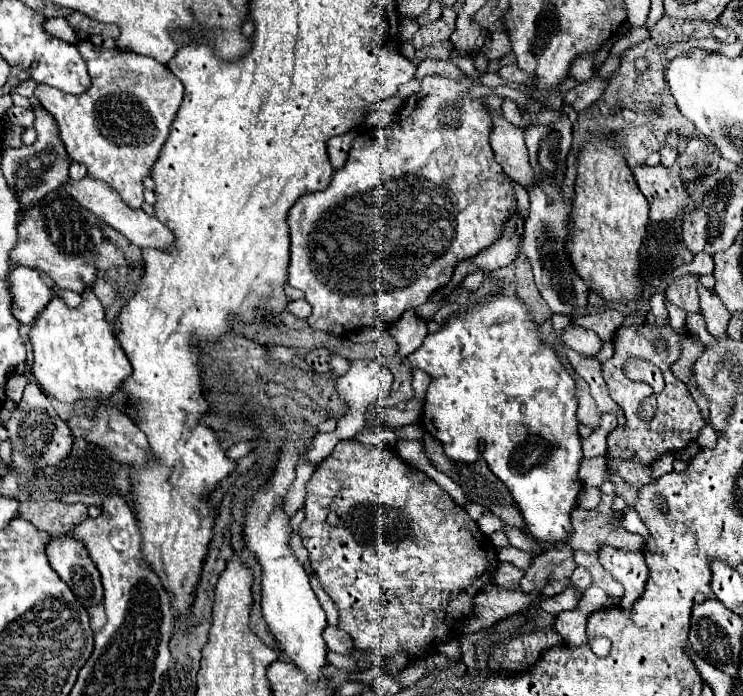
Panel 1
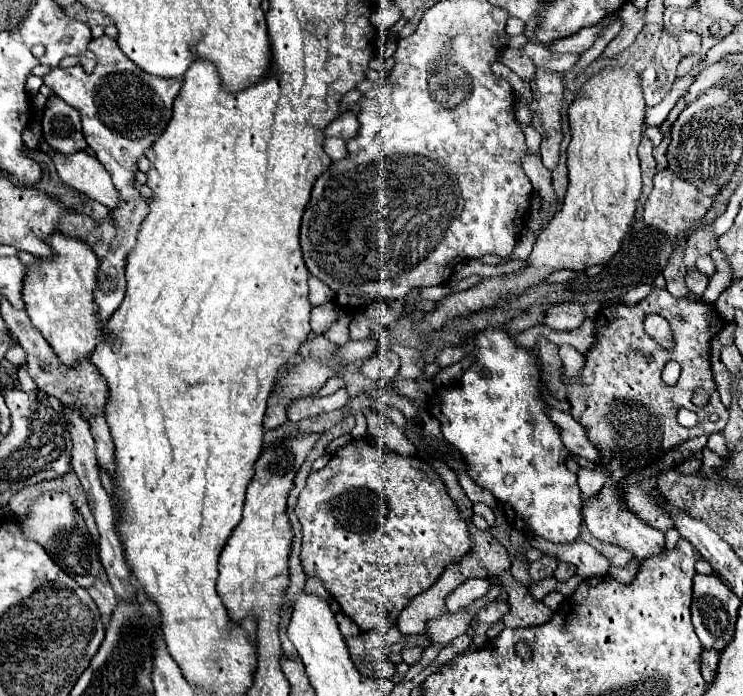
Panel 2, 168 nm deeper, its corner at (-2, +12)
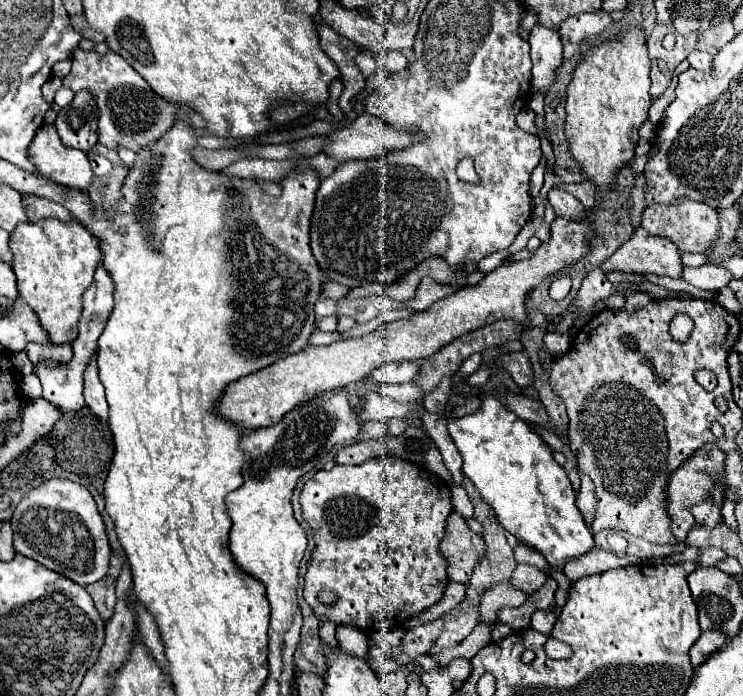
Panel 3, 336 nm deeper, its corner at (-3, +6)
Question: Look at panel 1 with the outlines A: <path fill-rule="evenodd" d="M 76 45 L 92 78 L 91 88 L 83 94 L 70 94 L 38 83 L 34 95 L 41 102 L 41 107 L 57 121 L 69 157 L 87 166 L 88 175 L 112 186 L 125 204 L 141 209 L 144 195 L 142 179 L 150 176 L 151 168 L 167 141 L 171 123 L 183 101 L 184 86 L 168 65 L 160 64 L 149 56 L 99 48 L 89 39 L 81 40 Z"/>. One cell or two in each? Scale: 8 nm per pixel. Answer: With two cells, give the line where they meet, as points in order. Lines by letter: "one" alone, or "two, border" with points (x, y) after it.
A: one

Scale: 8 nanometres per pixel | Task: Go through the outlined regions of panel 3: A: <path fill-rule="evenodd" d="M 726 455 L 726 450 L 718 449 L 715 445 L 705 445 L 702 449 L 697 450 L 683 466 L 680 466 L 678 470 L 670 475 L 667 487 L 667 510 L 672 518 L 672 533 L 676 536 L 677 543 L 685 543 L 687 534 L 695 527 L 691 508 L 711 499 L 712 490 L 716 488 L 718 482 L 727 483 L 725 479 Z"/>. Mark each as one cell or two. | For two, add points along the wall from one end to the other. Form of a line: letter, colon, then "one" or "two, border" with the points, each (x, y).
A: one

